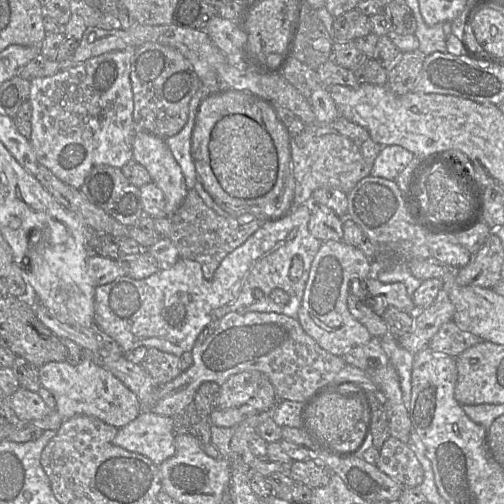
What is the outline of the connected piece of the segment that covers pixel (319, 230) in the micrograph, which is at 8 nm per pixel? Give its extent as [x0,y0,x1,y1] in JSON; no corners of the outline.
[309,204,342,242]

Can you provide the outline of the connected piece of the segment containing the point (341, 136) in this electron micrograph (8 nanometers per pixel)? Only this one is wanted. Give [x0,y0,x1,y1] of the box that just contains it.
[291,115,381,209]

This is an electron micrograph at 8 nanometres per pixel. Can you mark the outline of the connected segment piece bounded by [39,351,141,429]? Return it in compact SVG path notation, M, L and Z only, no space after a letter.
M83 351L82 359L77 365L71 365L67 361L49 362L43 365L39 368L39 378L41 385L54 396L56 411L63 420L76 415L87 415L119 429L136 419L141 413L141 403L138 397L111 372L95 363L90 352Z

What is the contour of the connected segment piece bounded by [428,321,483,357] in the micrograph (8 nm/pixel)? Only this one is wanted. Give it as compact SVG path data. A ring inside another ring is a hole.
M453 321L443 324L432 337L428 348L435 354L457 357L466 349L483 341L478 336L460 329Z

